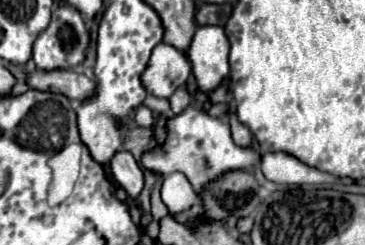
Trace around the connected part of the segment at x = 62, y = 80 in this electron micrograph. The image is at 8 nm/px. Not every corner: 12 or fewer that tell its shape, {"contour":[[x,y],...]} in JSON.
{"contour":[[70,69],[32,71],[28,85],[84,103],[96,81]]}

